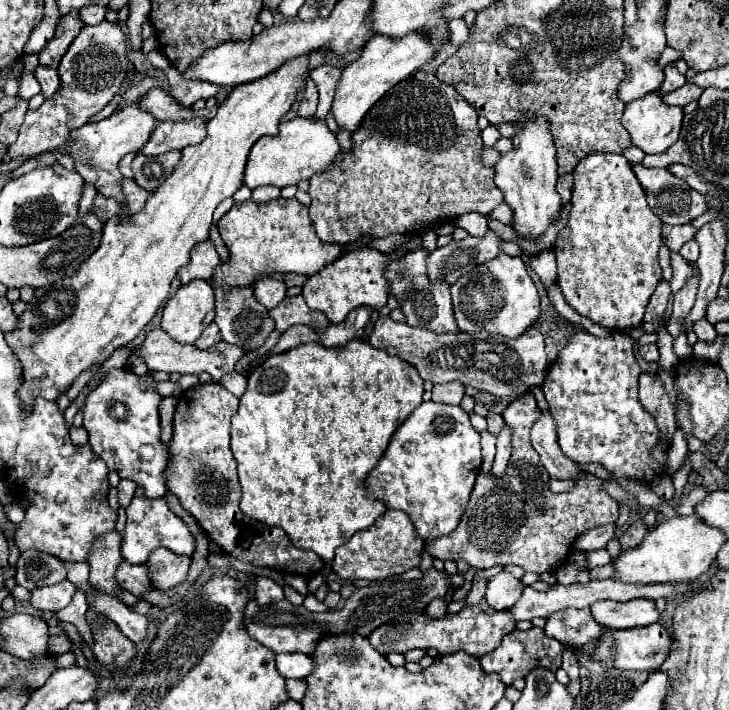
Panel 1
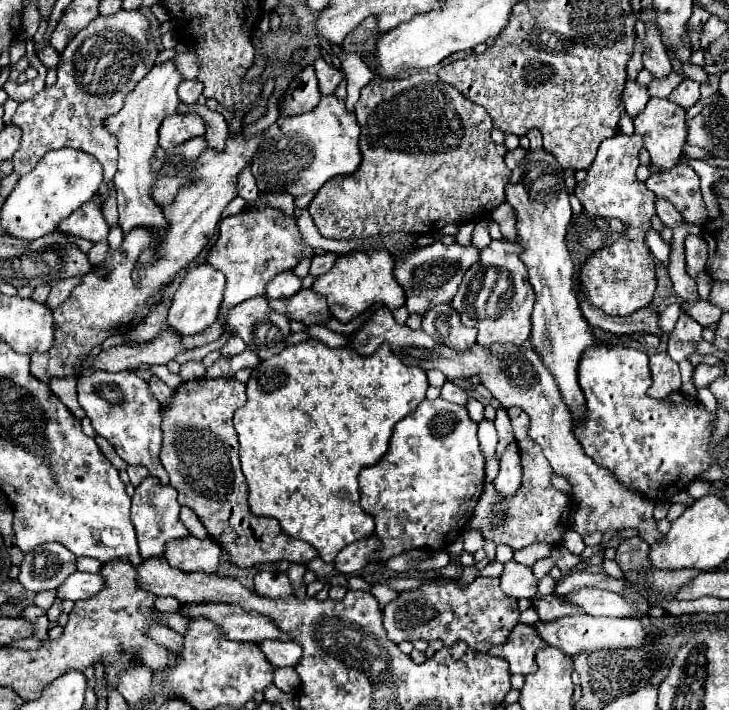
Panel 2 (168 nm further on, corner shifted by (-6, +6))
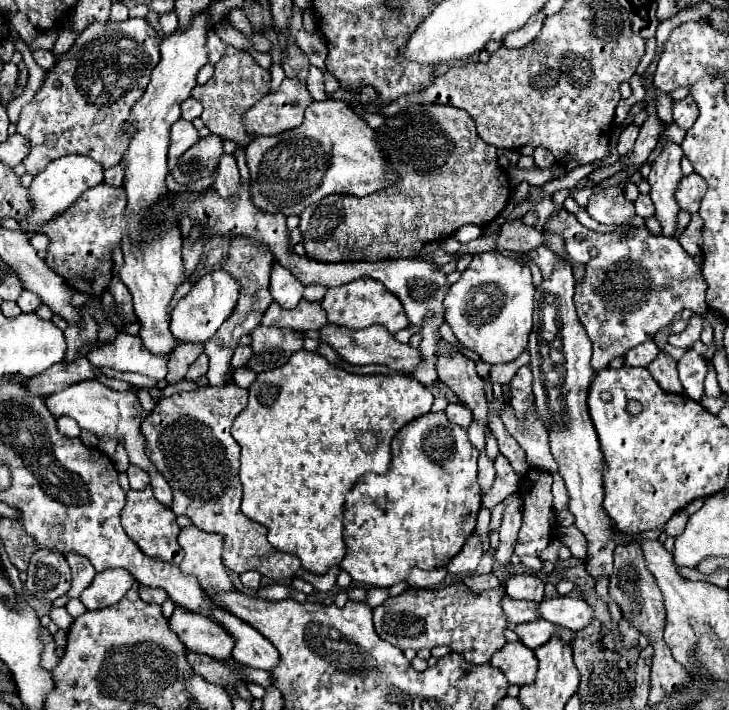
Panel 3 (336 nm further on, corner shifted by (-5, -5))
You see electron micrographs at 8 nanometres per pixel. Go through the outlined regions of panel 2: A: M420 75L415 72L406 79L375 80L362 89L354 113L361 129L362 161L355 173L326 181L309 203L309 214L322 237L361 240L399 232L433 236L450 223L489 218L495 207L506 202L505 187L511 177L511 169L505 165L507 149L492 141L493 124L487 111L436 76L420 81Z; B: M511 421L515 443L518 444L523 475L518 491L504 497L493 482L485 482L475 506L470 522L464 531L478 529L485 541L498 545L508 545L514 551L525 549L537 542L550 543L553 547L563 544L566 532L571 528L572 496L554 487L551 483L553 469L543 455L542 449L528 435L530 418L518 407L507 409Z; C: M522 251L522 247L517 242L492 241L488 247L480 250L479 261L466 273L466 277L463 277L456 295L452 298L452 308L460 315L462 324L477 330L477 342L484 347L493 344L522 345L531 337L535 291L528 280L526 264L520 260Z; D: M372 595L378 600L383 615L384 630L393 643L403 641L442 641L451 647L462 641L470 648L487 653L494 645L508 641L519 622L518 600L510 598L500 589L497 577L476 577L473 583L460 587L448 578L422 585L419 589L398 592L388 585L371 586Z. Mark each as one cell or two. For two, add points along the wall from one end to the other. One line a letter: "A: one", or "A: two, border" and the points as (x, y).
A: one
B: one
C: one
D: two, border (400, 593), (395, 600), (381, 609)

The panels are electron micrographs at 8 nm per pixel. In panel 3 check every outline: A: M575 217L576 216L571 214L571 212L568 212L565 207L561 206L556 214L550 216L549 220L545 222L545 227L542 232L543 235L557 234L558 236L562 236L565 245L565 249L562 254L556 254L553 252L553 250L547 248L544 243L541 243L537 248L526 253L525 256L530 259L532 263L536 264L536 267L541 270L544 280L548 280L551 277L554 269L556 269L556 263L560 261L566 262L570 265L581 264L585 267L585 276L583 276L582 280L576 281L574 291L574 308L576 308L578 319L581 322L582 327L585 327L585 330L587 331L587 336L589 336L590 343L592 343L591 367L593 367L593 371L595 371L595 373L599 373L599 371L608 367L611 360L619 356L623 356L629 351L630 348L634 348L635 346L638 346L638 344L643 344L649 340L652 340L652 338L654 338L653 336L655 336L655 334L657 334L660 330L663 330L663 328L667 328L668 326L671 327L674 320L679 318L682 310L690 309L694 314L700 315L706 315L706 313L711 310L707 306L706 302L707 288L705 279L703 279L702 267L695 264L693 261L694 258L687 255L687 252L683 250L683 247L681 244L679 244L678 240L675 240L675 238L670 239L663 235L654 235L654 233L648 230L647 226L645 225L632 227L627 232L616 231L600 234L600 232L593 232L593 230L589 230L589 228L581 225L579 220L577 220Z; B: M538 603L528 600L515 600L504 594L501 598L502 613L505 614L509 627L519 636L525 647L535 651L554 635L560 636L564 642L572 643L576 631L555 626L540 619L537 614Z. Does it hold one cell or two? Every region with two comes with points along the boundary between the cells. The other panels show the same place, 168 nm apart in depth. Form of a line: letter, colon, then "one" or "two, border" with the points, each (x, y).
A: one
B: two, border (539, 619), (525, 621), (511, 626)

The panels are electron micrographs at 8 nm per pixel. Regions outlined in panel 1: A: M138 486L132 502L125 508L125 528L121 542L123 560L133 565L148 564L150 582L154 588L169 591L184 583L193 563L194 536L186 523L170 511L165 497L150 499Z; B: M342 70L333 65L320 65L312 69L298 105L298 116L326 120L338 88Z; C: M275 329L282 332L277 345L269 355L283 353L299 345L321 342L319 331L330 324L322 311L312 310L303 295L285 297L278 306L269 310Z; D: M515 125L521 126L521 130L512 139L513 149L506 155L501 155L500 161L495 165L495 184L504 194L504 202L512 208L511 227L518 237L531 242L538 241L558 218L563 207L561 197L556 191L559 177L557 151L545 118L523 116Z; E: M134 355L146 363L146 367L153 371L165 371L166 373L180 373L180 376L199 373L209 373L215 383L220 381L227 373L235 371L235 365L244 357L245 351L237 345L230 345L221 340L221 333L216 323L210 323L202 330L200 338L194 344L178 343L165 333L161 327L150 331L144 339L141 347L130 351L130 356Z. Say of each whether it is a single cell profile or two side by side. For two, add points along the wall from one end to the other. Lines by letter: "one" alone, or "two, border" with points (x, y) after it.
A: two, border (190, 556), (178, 554), (164, 546), (159, 546), (147, 558), (147, 562)
B: two, border (310, 78), (318, 93), (315, 115)
C: two, border (282, 332), (293, 324), (304, 324), (318, 332)
D: one
E: two, border (220, 339), (216, 344), (207, 348), (201, 349), (193, 346)

